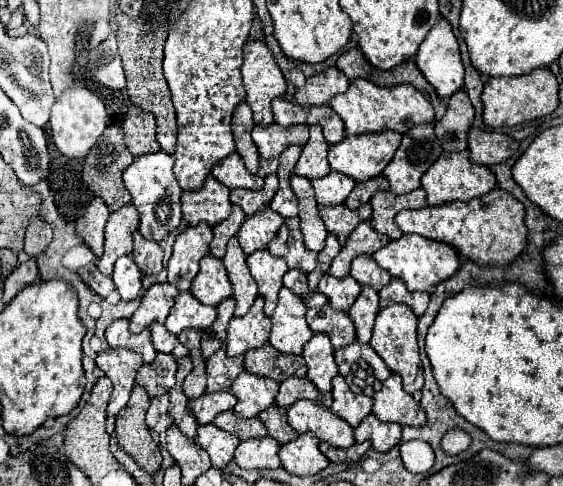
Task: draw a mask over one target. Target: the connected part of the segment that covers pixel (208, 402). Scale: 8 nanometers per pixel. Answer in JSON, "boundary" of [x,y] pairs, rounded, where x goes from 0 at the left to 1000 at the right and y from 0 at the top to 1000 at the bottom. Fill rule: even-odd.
{"boundary":[[[393,802],[393,807],[364,807],[361,815],[336,823],[336,844],[346,852],[353,872],[371,872],[385,852],[410,844],[417,835],[417,815],[410,802]]]}

